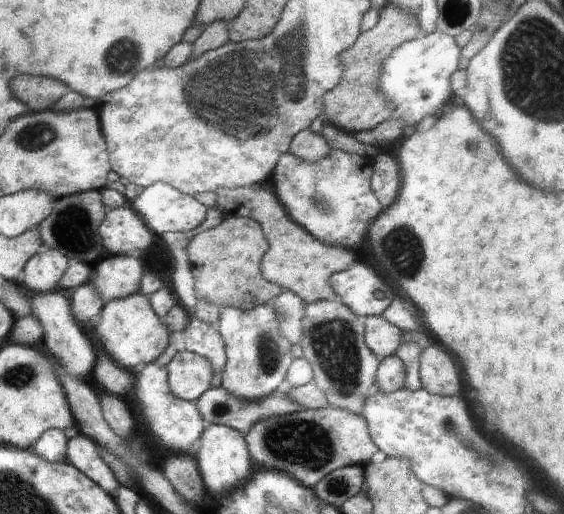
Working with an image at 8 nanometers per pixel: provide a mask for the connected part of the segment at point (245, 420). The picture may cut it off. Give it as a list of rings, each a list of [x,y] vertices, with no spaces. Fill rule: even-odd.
[[[222,385],[210,386],[210,389],[207,389],[196,402],[199,413],[202,414],[206,424],[224,424],[237,429],[245,436],[250,431],[250,428],[258,422],[280,416],[288,416],[304,410],[302,406],[299,406],[294,400],[289,398],[289,395],[286,394],[286,388],[288,386],[284,385],[280,389],[257,400],[245,400],[243,397],[235,396]]]

